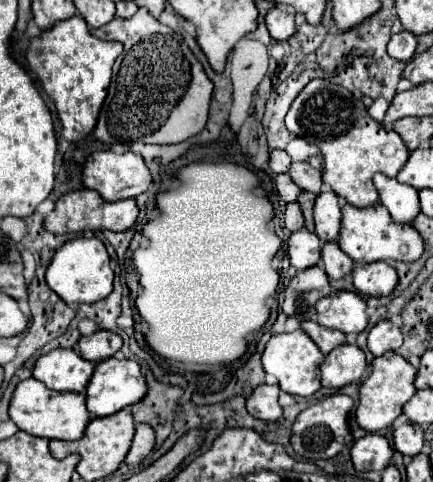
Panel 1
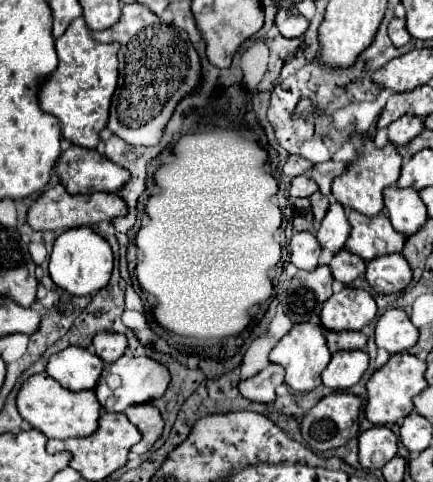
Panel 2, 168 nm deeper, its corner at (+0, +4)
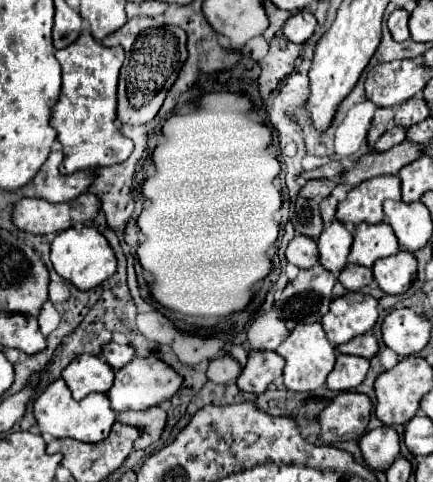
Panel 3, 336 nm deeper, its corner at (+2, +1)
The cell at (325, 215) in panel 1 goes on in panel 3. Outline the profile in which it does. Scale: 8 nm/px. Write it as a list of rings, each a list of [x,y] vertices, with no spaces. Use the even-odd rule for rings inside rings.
[[[334,219],[328,227],[324,227],[316,243],[318,243],[318,253],[320,253],[320,265],[332,271],[334,275],[338,275],[348,263],[346,257],[352,245],[352,231],[344,223]]]

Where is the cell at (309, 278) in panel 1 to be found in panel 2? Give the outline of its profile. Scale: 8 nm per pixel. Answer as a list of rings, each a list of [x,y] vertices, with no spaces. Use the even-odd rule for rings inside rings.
[[[318,266],[312,272],[298,270],[282,300],[286,316],[292,322],[310,322],[320,316],[322,304],[332,296],[332,282],[328,266]]]

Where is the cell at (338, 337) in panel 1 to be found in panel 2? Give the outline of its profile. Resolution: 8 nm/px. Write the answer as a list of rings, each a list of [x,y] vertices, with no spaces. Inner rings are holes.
[[[326,332],[328,348],[332,352],[338,350],[366,350],[366,334],[364,332]]]

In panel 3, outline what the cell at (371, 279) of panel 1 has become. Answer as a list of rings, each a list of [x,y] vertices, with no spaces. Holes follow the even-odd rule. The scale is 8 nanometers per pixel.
[[[400,251],[386,259],[378,259],[372,267],[374,279],[384,293],[406,293],[416,277],[416,259],[408,251]]]

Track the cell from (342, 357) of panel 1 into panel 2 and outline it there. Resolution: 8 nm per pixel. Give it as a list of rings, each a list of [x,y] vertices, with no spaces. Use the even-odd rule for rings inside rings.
[[[340,350],[332,354],[330,364],[322,372],[322,382],[332,390],[348,390],[366,370],[368,354],[364,350]]]

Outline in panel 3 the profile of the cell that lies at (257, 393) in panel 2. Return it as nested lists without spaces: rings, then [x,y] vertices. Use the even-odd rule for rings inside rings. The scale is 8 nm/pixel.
[[[274,351],[248,353],[248,363],[238,377],[238,387],[248,393],[264,393],[282,375],[284,359]]]

